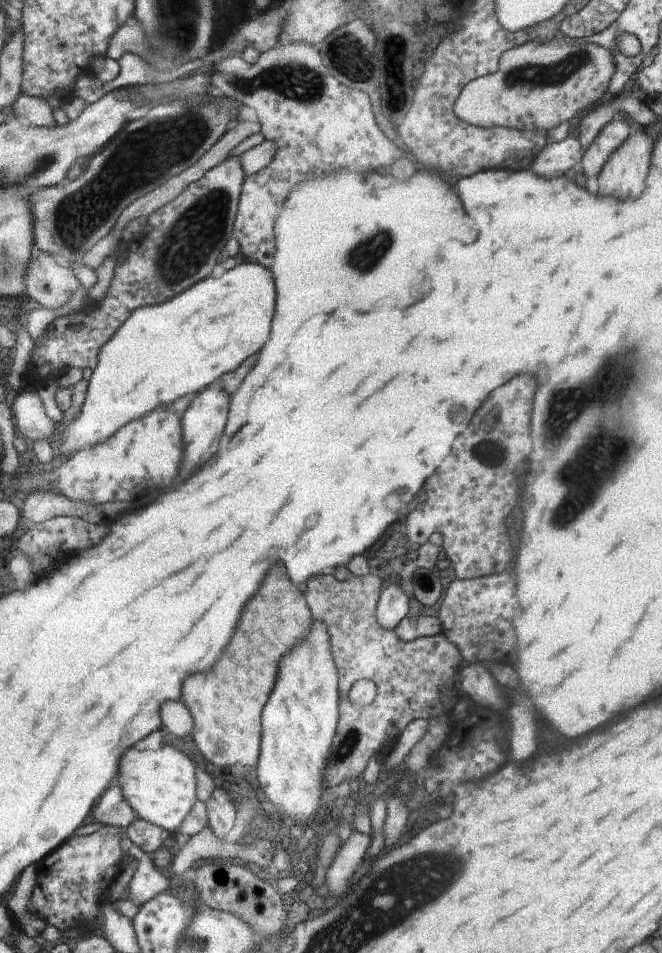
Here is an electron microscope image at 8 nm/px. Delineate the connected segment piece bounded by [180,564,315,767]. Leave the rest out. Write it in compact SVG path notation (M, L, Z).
M276 564L276 568L268 570L262 586L246 602L246 606L240 614L236 632L230 638L222 656L212 666L212 670L204 672L204 674L196 674L196 676L192 676L192 680L188 680L188 684L184 684L182 690L184 698L180 701L184 702L184 706L188 708L192 714L192 720L194 720L192 740L202 756L214 766L234 766L236 763L240 763L243 767L256 767L262 740L262 722L260 722L262 710L268 702L268 696L272 694L274 684L276 684L278 662L284 654L294 651L295 647L302 644L315 628L315 622L312 622L312 626L310 626L311 608L306 608L307 598L304 598L302 592L290 582L288 574L287 568L278 566L278 564Z

